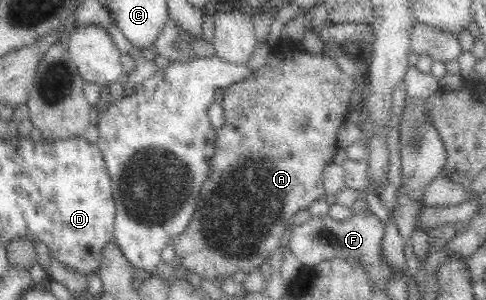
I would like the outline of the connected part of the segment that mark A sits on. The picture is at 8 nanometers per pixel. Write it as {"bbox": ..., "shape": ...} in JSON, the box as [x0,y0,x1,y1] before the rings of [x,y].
{"bbox":[173,40,353,280],"shape":[[[282,40],[279,42],[279,46],[275,43],[269,48],[270,51],[263,66],[252,71],[247,78],[238,80],[223,89],[222,107],[225,109],[225,126],[216,130],[217,140],[213,156],[213,170],[209,174],[209,182],[201,190],[197,202],[197,211],[189,228],[173,243],[176,256],[181,259],[181,267],[185,267],[188,272],[197,273],[200,277],[208,280],[214,276],[233,276],[239,269],[253,272],[255,268],[260,268],[265,259],[271,259],[279,251],[280,240],[290,230],[292,219],[296,217],[297,212],[310,208],[319,197],[325,196],[322,174],[324,168],[332,162],[332,158],[335,156],[338,148],[337,132],[339,132],[341,124],[347,121],[350,113],[349,102],[351,102],[353,90],[352,78],[343,72],[335,58],[323,53],[310,54],[309,51],[305,52],[304,48],[299,48],[298,43],[282,42]]]}

